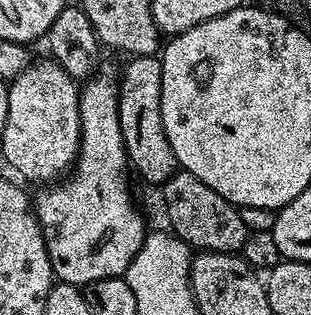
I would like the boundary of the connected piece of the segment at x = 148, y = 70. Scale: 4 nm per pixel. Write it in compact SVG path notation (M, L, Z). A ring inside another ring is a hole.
M134 56L127 62L130 63L120 73L118 87L120 128L126 145L126 156L133 171L135 168L140 177L158 188L179 169L176 156L172 152L172 144L168 144L168 136L164 136L164 120L160 112L162 59L158 56Z

